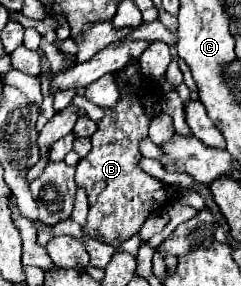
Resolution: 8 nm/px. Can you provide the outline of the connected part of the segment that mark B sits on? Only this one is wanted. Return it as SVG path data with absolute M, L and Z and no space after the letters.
M142 77L138 83L134 83L134 89L130 93L120 95L116 107L104 109L104 117L98 121L98 129L90 137L92 151L76 165L74 181L86 191L90 203L88 223L84 231L88 237L100 239L102 243L108 243L112 247L118 247L122 241L138 233L138 229L150 215L160 213L172 201L172 197L168 195L168 185L144 173L144 169L140 167L140 141L148 137L148 125L152 121L146 111L144 99L160 97L158 91L160 87L154 81Z

